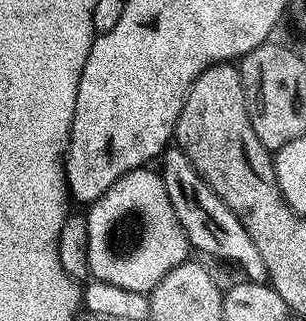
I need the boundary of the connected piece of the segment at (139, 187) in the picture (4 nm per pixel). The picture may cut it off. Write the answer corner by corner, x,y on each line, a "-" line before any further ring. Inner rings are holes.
148,166
137,167
134,171
128,171
103,197
99,197
88,208
89,221
89,273
93,279
107,281
107,285
119,285
123,289
132,291
153,290
171,269
175,269
180,263
190,258
191,248
189,238
185,236
183,225
176,216
175,208
168,197
167,185
162,176

